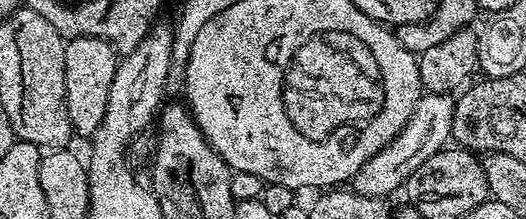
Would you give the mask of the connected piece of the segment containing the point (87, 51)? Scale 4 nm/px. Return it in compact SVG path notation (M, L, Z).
M71 37L64 51L64 87L68 117L75 134L80 138L93 138L94 132L108 111L108 91L112 91L112 79L118 70L120 57L110 42L99 37Z

